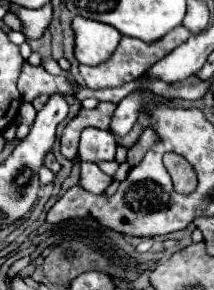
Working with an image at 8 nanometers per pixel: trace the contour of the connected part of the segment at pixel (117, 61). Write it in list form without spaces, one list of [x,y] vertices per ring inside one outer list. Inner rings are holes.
[[[178,25],[176,29],[172,29],[172,33],[166,33],[164,39],[154,41],[152,45],[146,45],[144,41],[136,41],[134,37],[122,37],[118,49],[114,51],[110,61],[104,61],[100,65],[80,65],[80,75],[86,81],[86,87],[90,89],[104,89],[104,87],[120,87],[128,81],[134,81],[138,77],[142,77],[156,61],[160,61],[162,57],[166,57],[172,49],[176,49],[180,43],[184,43],[190,37],[188,29],[184,29],[184,25]]]

